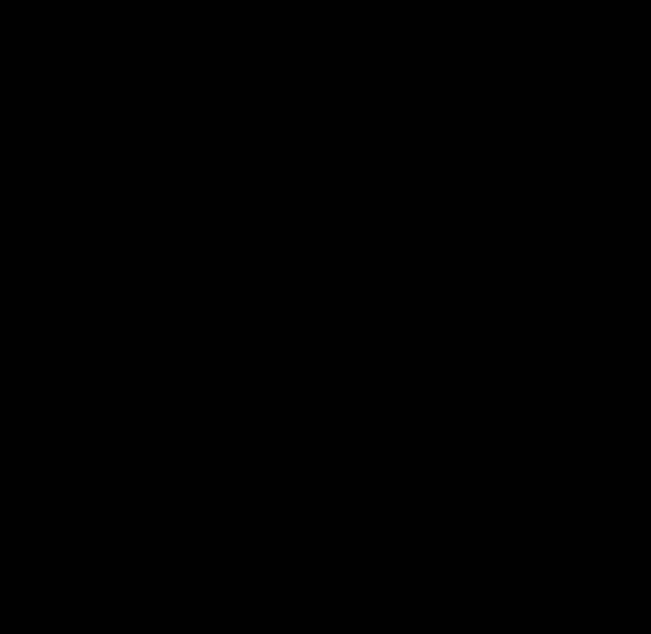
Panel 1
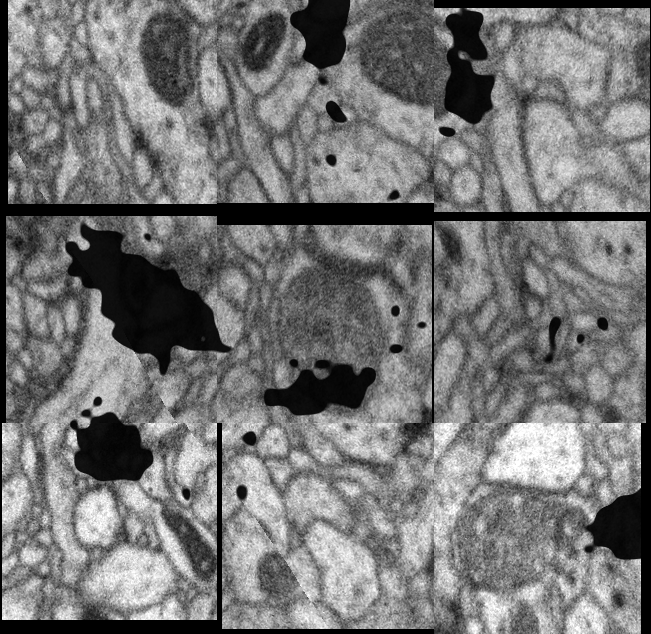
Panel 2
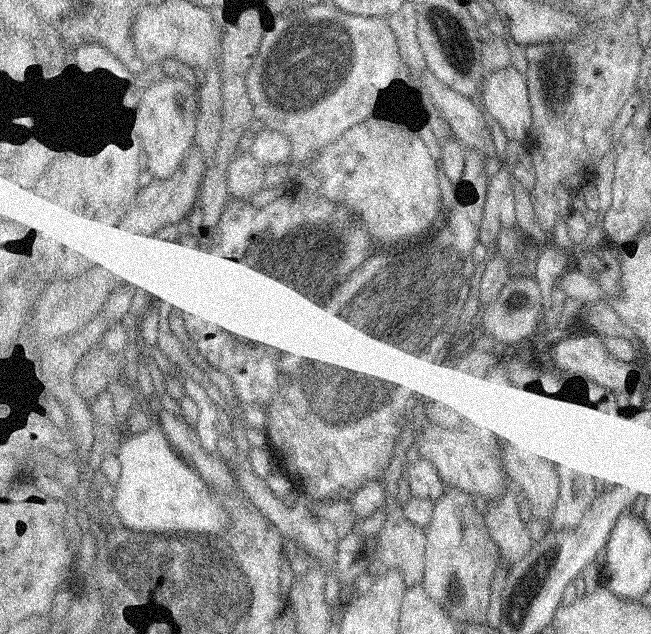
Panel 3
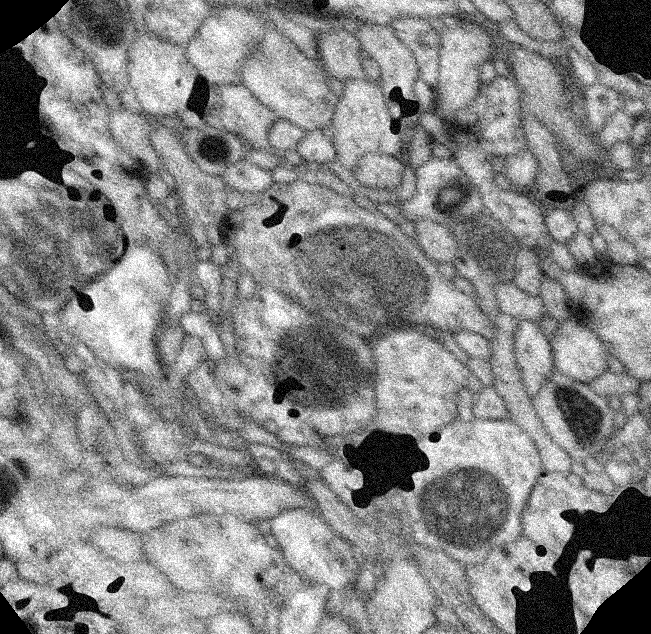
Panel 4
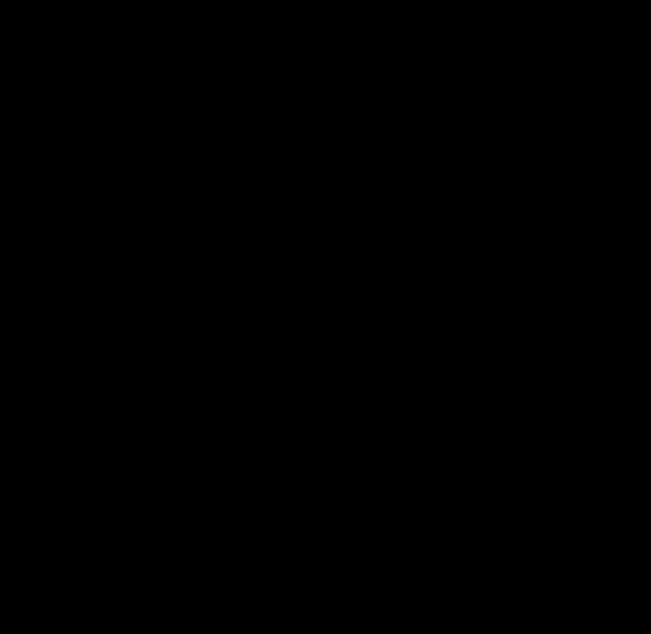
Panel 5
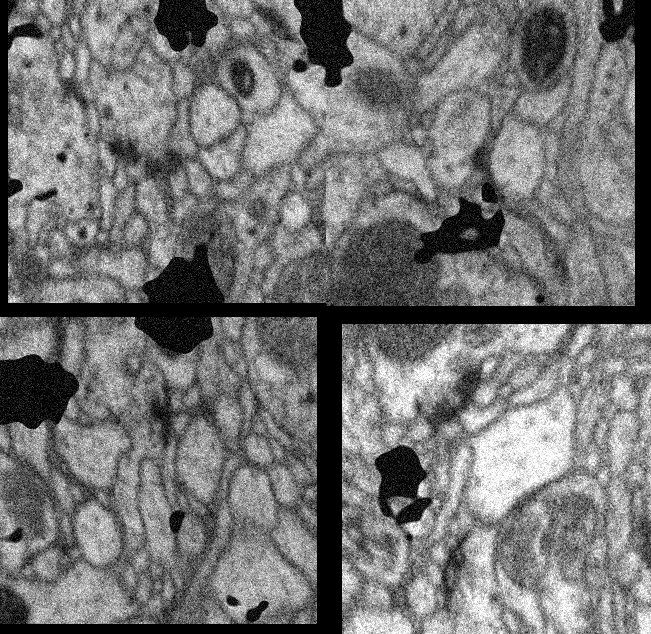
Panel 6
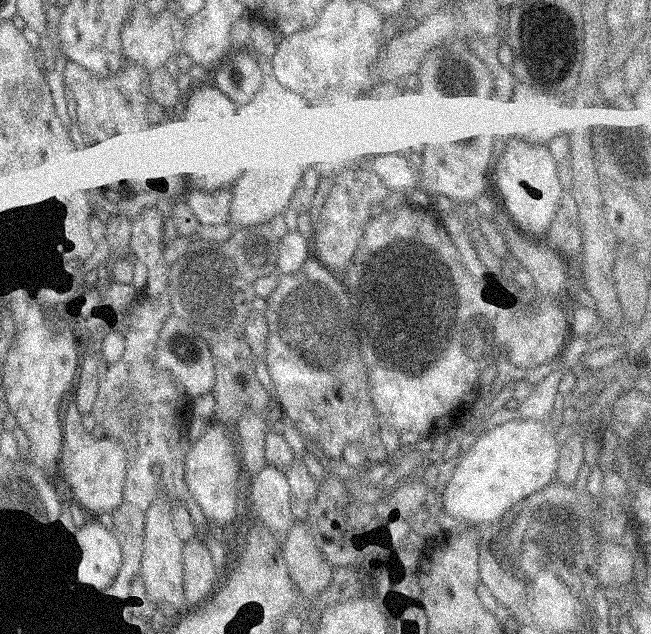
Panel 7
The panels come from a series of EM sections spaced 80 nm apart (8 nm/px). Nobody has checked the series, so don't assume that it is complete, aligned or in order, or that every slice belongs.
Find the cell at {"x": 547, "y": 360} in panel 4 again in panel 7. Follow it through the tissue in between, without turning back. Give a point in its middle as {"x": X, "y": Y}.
{"x": 208, "y": 209}

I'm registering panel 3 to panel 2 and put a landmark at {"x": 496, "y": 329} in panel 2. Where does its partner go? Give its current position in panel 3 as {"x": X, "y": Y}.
{"x": 183, "y": 358}

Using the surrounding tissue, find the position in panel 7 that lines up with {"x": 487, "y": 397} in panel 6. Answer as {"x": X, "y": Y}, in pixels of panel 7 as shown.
{"x": 485, "y": 409}

